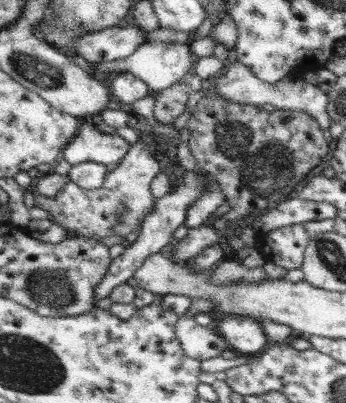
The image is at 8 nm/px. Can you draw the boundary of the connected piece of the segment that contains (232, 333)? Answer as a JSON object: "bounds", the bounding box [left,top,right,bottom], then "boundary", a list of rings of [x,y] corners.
{"bounds":[216,314,269,355],"boundary":[[[226,314],[216,324],[220,336],[237,354],[254,355],[269,344],[262,325],[256,319]]]}

